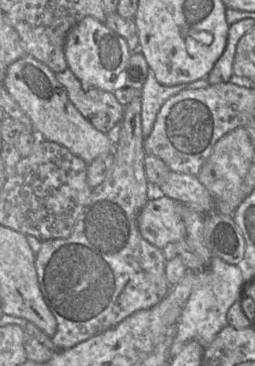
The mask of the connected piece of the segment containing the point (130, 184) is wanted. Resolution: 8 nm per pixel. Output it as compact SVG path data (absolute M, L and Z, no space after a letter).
M140 96L125 106L120 139L115 145L113 166L103 182L92 191L71 235L68 238L43 241L36 254L35 268L40 290L57 322L57 330L51 340L58 350L72 348L115 327L135 312L157 305L171 289L166 278L167 260L162 249L145 240L137 224L138 216L146 203L159 197L148 182L144 169L146 153L141 108Z

